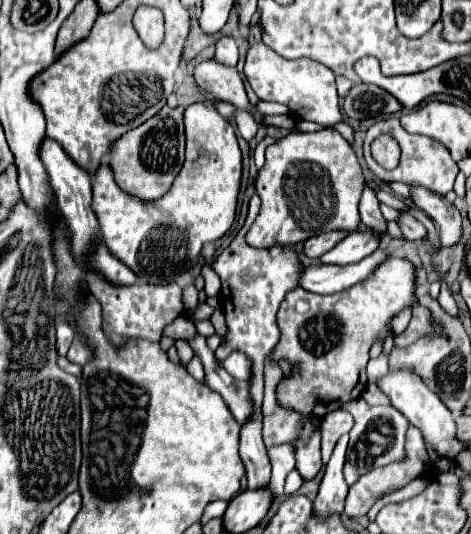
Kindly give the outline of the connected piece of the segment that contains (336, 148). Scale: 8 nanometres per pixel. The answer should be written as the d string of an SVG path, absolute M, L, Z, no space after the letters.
M321 129L315 133L293 131L287 137L267 147L267 161L255 181L257 195L261 197L261 211L247 231L245 239L251 247L269 249L273 245L295 245L307 241L309 237L329 233L329 231L347 231L355 233L359 229L359 199L365 189L365 177L361 165L355 157L355 151L335 129Z

